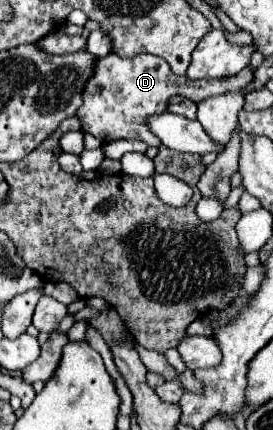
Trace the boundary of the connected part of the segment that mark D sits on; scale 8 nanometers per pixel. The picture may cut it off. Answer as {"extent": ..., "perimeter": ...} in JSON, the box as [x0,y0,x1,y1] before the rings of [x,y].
{"extent":[76,54,254,146],"perimeter":[[[108,54],[104,58],[98,58],[94,76],[88,80],[84,90],[84,104],[80,106],[76,116],[82,120],[82,130],[90,132],[102,142],[128,138],[144,140],[148,146],[158,146],[158,136],[154,136],[150,128],[146,128],[144,120],[156,116],[158,112],[166,112],[166,104],[172,96],[188,94],[190,100],[200,102],[208,96],[244,88],[246,84],[250,84],[250,80],[254,80],[252,66],[246,66],[242,72],[238,72],[238,76],[230,76],[230,80],[188,80],[186,76],[176,76],[166,64],[166,60],[152,54],[140,54],[134,58],[120,58],[116,54]]]}

